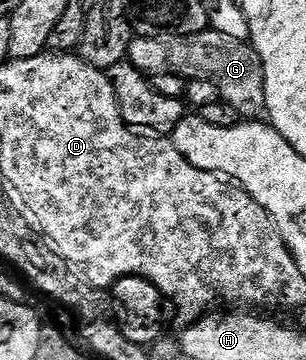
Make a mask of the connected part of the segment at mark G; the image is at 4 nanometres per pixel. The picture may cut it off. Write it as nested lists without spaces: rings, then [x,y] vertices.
[[[209,30],[185,36],[141,36],[133,39],[127,59],[149,78],[158,75],[178,75],[186,81],[210,82],[218,86],[220,99],[225,104],[237,108],[241,117],[255,117],[252,116],[255,112],[265,111],[264,64],[247,39],[239,40],[228,32],[220,31],[224,30]]]

